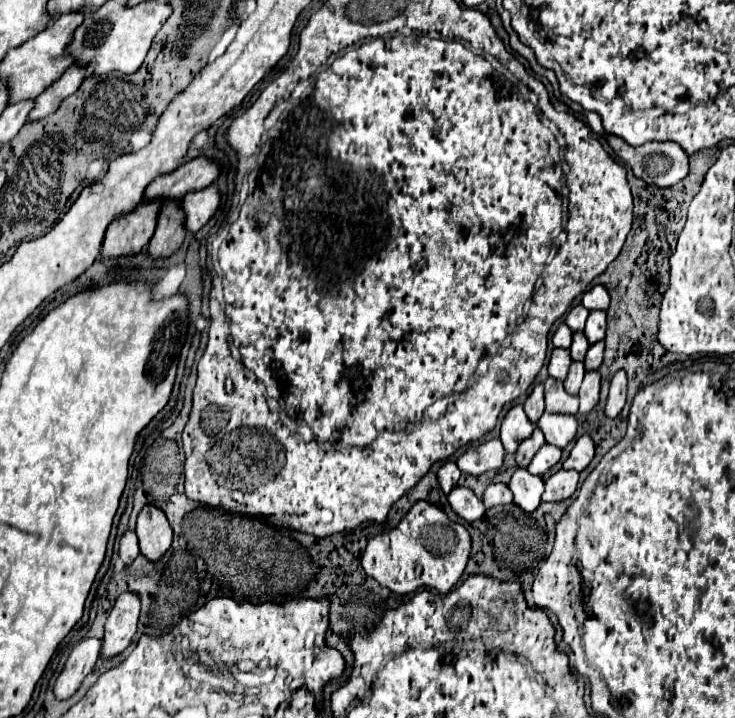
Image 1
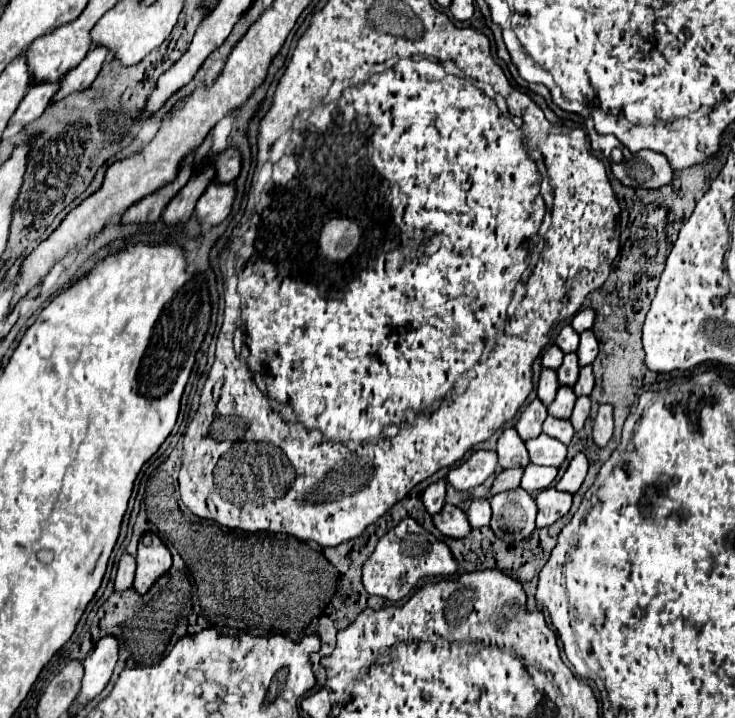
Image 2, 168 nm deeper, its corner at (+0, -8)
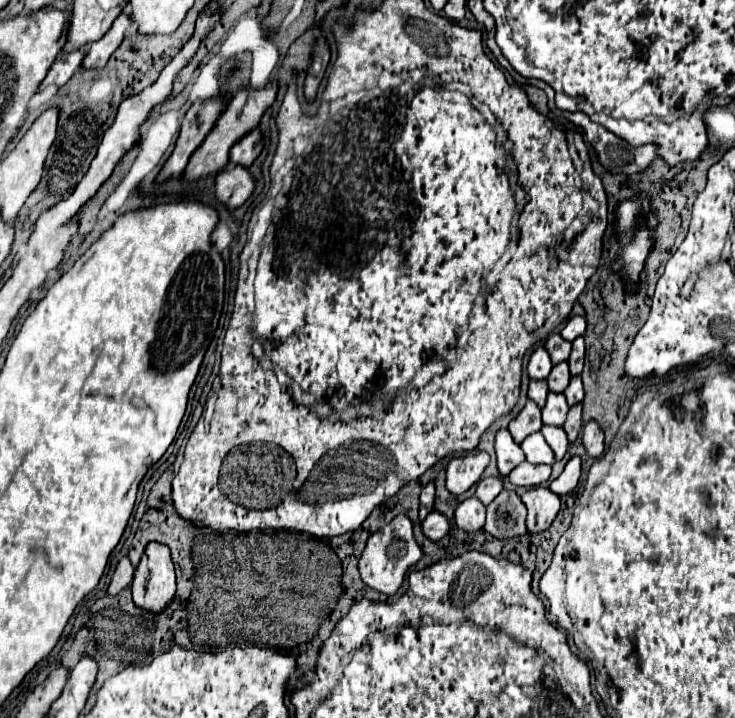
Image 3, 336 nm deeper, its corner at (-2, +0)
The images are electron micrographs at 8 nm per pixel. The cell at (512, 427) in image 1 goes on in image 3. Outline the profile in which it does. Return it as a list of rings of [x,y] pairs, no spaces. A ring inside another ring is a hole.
[[[500,429],[496,433],[496,459],[498,459],[498,471],[504,477],[526,459],[522,447],[518,443],[514,443],[508,429]]]

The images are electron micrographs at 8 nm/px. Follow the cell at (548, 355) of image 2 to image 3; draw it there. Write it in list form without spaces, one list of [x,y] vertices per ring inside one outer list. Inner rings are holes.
[[[540,345],[528,361],[528,375],[530,379],[546,379],[550,375],[550,369],[552,369],[550,353],[546,351],[544,345]]]

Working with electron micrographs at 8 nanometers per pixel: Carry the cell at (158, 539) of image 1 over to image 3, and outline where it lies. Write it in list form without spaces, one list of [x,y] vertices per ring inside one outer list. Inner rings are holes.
[[[148,543],[132,581],[132,599],[138,607],[160,613],[176,593],[176,575],[170,549],[164,543]]]

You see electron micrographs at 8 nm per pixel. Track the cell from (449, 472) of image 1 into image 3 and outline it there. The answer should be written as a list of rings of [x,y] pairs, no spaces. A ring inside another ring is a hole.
[[[430,481],[420,493],[420,519],[426,519],[434,511],[434,499],[436,499],[436,487],[434,481]]]

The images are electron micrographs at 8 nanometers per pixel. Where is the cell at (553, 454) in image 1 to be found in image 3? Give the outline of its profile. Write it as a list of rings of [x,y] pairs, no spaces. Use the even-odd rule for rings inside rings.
[[[520,463],[518,467],[514,467],[508,475],[508,481],[514,483],[514,485],[524,485],[524,487],[536,487],[544,481],[550,479],[550,471],[552,467],[550,465],[534,465],[534,463]]]

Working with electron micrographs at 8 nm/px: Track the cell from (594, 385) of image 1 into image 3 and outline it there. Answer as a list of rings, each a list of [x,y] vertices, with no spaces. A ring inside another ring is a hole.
[[[576,403],[570,407],[570,413],[568,413],[568,419],[564,423],[564,431],[568,433],[568,439],[570,443],[576,441],[578,433],[580,433],[580,427],[582,427],[582,403]]]

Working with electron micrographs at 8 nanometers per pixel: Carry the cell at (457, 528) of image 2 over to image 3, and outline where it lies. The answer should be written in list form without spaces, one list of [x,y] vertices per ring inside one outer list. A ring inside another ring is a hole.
[[[432,511],[424,521],[422,521],[422,529],[424,533],[432,539],[432,541],[440,541],[450,529],[454,527],[454,521],[448,519],[444,513],[440,511]]]

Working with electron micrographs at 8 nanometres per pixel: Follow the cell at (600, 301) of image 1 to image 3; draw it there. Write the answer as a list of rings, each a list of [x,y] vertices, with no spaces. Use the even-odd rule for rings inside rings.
[[[574,315],[568,319],[568,323],[564,325],[564,329],[560,331],[564,339],[568,341],[574,341],[578,335],[584,335],[586,333],[586,319],[580,317],[580,315]]]

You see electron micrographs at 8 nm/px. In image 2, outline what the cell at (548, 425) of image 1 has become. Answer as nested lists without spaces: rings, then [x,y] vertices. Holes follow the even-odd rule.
[[[544,433],[536,439],[528,439],[526,449],[530,455],[530,463],[534,463],[534,465],[560,467],[566,459],[566,445]]]

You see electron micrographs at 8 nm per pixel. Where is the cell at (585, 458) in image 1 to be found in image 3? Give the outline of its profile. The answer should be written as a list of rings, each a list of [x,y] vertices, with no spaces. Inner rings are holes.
[[[572,457],[564,471],[560,473],[560,477],[556,477],[552,483],[550,483],[550,489],[558,495],[568,495],[570,491],[576,489],[578,485],[578,479],[580,479],[580,465],[582,465],[582,459],[580,457]]]

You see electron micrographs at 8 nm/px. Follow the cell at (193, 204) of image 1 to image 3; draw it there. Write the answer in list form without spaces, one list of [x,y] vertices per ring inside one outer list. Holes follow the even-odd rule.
[[[240,165],[234,169],[224,169],[216,177],[214,191],[218,203],[222,203],[226,209],[238,209],[252,195],[254,179],[250,177],[248,169]]]

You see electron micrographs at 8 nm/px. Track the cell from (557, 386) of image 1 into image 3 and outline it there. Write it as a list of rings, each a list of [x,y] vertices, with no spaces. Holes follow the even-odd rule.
[[[544,425],[542,427],[542,435],[544,439],[550,443],[550,447],[554,449],[556,453],[556,459],[562,459],[564,453],[568,451],[568,437],[566,437],[566,431],[562,427],[554,427],[554,425]]]

